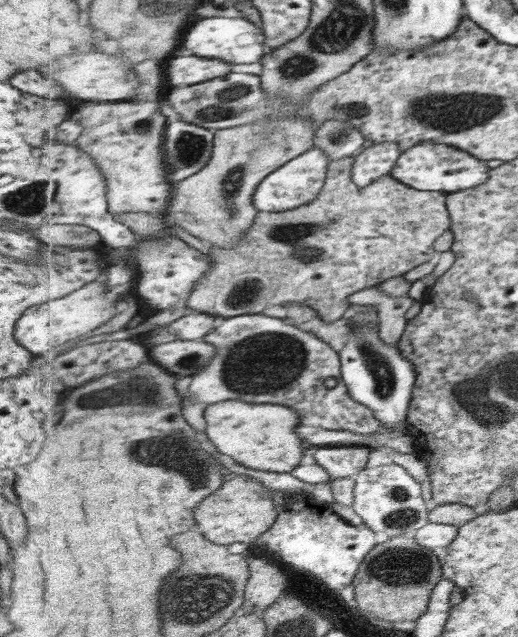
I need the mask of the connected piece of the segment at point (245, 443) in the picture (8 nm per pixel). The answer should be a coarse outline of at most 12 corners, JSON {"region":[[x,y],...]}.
{"region":[[208,405],[210,441],[245,467],[289,473],[304,459],[291,406]]}

